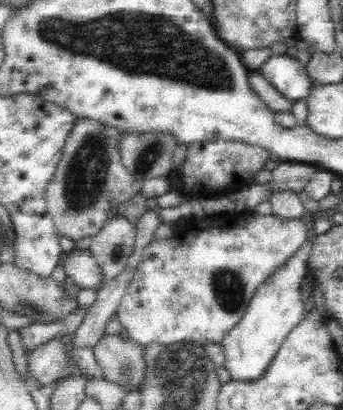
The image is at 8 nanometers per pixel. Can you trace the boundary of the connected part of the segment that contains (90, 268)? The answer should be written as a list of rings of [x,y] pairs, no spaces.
[[[73,248],[63,261],[63,269],[81,288],[100,287],[102,271],[90,250]]]

